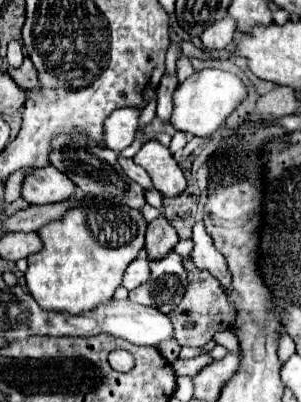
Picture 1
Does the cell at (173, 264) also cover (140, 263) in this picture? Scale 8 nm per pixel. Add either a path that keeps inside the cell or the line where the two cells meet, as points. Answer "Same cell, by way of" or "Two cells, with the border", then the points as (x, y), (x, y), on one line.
Two cells, with the border (130, 291), (134, 290), (135, 288), (137, 288), (137, 286), (140, 286), (141, 284), (144, 284), (147, 280), (149, 280), (149, 259)

